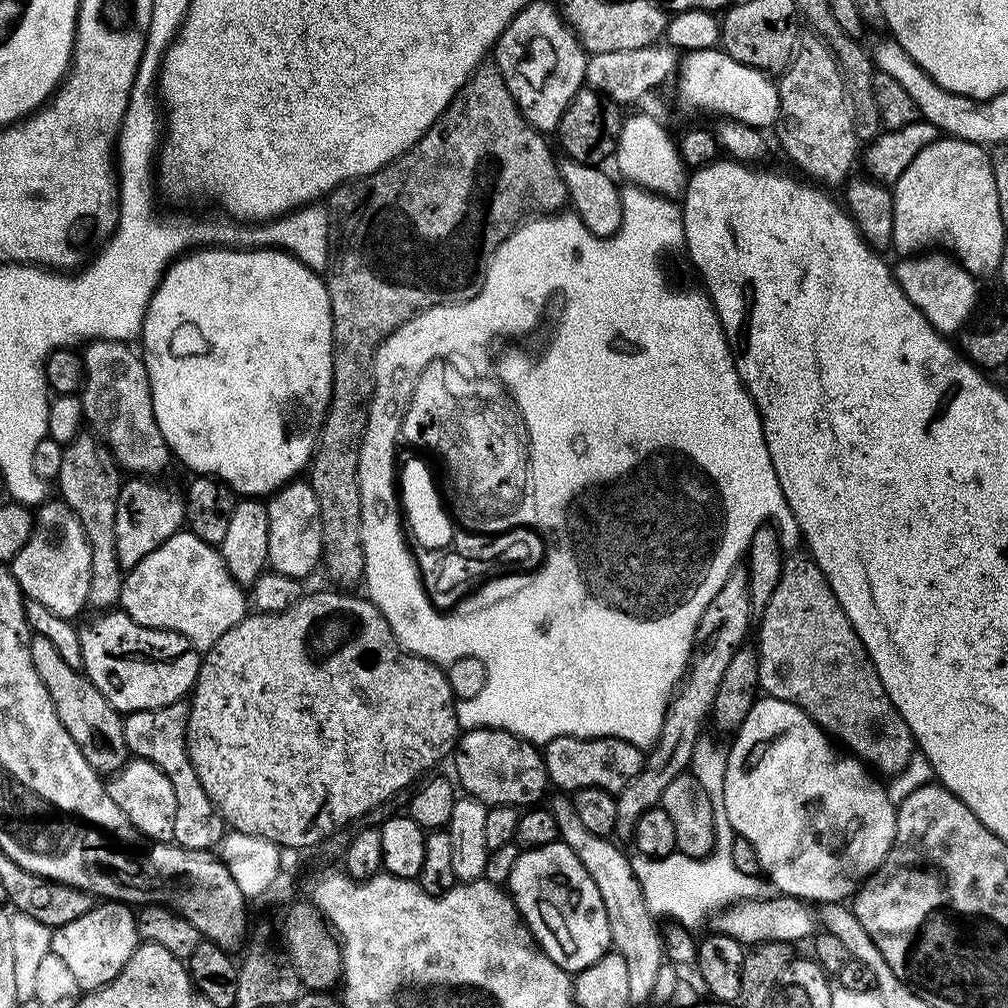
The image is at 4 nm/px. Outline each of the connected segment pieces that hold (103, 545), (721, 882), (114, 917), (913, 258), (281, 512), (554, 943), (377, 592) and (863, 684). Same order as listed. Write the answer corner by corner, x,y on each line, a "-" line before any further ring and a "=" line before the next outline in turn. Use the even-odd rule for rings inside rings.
78,434
66,445
60,456
60,469
56,484
60,487
59,499
78,518
90,546
90,594
88,608
112,610
119,605
125,573
116,553
114,514
118,510
118,494
122,483
122,469
112,456
111,448
100,444
92,436
=
716,772
716,788
711,780
703,779
703,789
710,798
714,814
715,846
706,856
688,856
672,853
668,856
650,857
639,854
631,857
632,870
642,886
649,912
658,917
673,920
689,930
696,930
708,916
713,917
729,905
741,900
773,900
780,893
772,880
764,876
742,874
731,857
735,832
726,817
725,774
=
104,900
82,914
82,918
74,918
74,922
66,922
66,926
55,929
52,933
52,951
66,962
66,966
74,973
74,979
82,990
91,990
106,986
130,962
130,954
134,954
136,945
141,943
140,931
136,928
136,912
131,905
123,901
=
908,254
894,264
898,286
914,306
942,334
956,334
972,319
977,277
948,254
=
297,478
285,488
267,497
270,534
266,538
268,568
286,578
307,581
307,576
324,559
324,535
322,534
322,514
318,510
318,494
314,494
307,479
=
557,842
521,851
518,862
514,862
507,887
516,902
516,909
520,911
537,944
564,972
575,974
586,970
586,966
598,962
598,958
609,951
612,942
610,922
606,922
606,906
602,906
602,894
598,894
594,878
586,874
586,866
582,866
578,854
574,854
570,846
=
635,186
620,188
620,205
622,222
613,236
595,236
571,210
544,214
521,223
493,254
484,285
477,296
461,304
439,304
411,316
378,346
376,361
372,363
372,405
358,458
362,512
396,512
394,504
388,504
388,498
394,498
394,454
398,450
398,434
402,424
406,425
405,412
408,412
409,401
414,400
416,388
421,384
418,379
422,375
420,368
424,368
428,360
448,356
453,366
461,369
467,364
480,363
479,375
492,376
492,372
496,372
496,376
516,392
516,400
520,400
520,408
524,408
524,416
528,416
528,432
532,432
532,476
528,476
528,480
516,480
516,476
468,476
468,472
472,472
472,468
468,468
468,460
476,456
476,448
488,448
488,444
492,444
492,436
464,436
464,424
460,424
456,416
453,417
452,428
446,428
440,436
440,444
454,444
458,454
458,484
454,486
458,492
460,524
456,544
448,548
444,544
364,548
362,584
368,587
367,599
380,609
405,652
441,666
467,656
478,658
486,666
486,686
482,694
478,694
476,700
457,707
456,719
464,730
481,726
503,728
537,746
549,744
559,736
613,736
630,742
635,748
651,749
660,736
660,721
664,719
668,702
687,669
688,657
692,655
692,639
702,618
702,610
710,606
710,598
718,594
722,582
726,582
732,569
741,563
748,543
754,538
754,530
776,520
772,522
785,553
795,553
799,549
796,547
802,544
800,527
782,494
782,486
778,486
778,478
770,462
770,450
766,446
756,403
740,383
736,361
732,358
732,345
724,336
716,309
703,291
676,289
664,277
660,259
684,244
681,205
675,199
=
792,554
785,559
778,586
758,620
760,644
757,643
755,649
759,691
764,696
797,704
819,728
824,729
841,745
844,743
843,747
857,760
864,761
869,769
877,773
885,772
885,777
891,778
902,771
906,762
910,762
913,752
917,751
910,726
906,726
902,714
886,694
882,678
878,678
878,670
866,646
858,638
846,610
842,610
830,582
811,555
800,555

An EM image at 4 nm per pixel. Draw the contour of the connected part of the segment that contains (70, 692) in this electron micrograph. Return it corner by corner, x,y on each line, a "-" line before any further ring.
59,659
53,664
53,668
41,667
40,677
52,695
58,718
62,718
62,726
66,726
66,734
74,738
78,750
82,750
82,758
90,762
95,772
119,772
130,759
121,709
111,704
102,694
102,690
98,690
98,686
94,686
94,682
90,682
81,669
66,666
66,662

